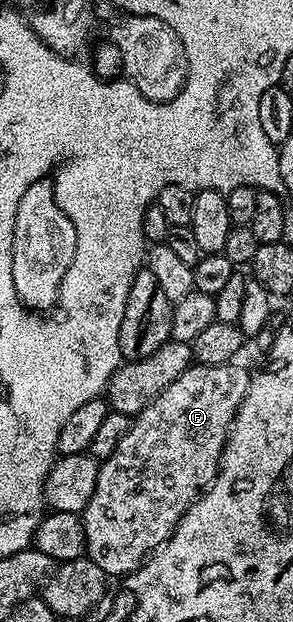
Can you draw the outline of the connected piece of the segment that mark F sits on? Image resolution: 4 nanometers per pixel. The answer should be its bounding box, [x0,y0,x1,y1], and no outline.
[79,362,250,578]

